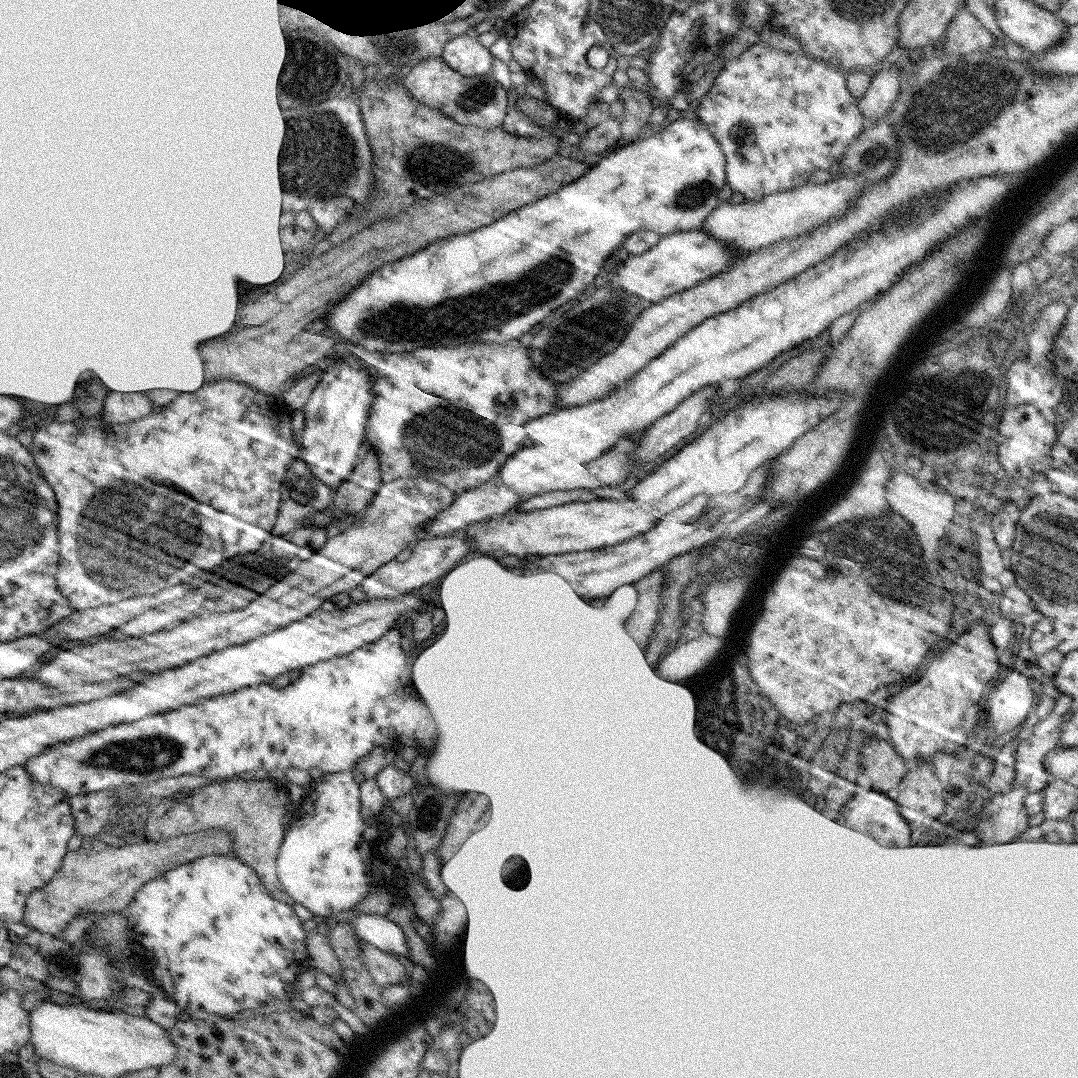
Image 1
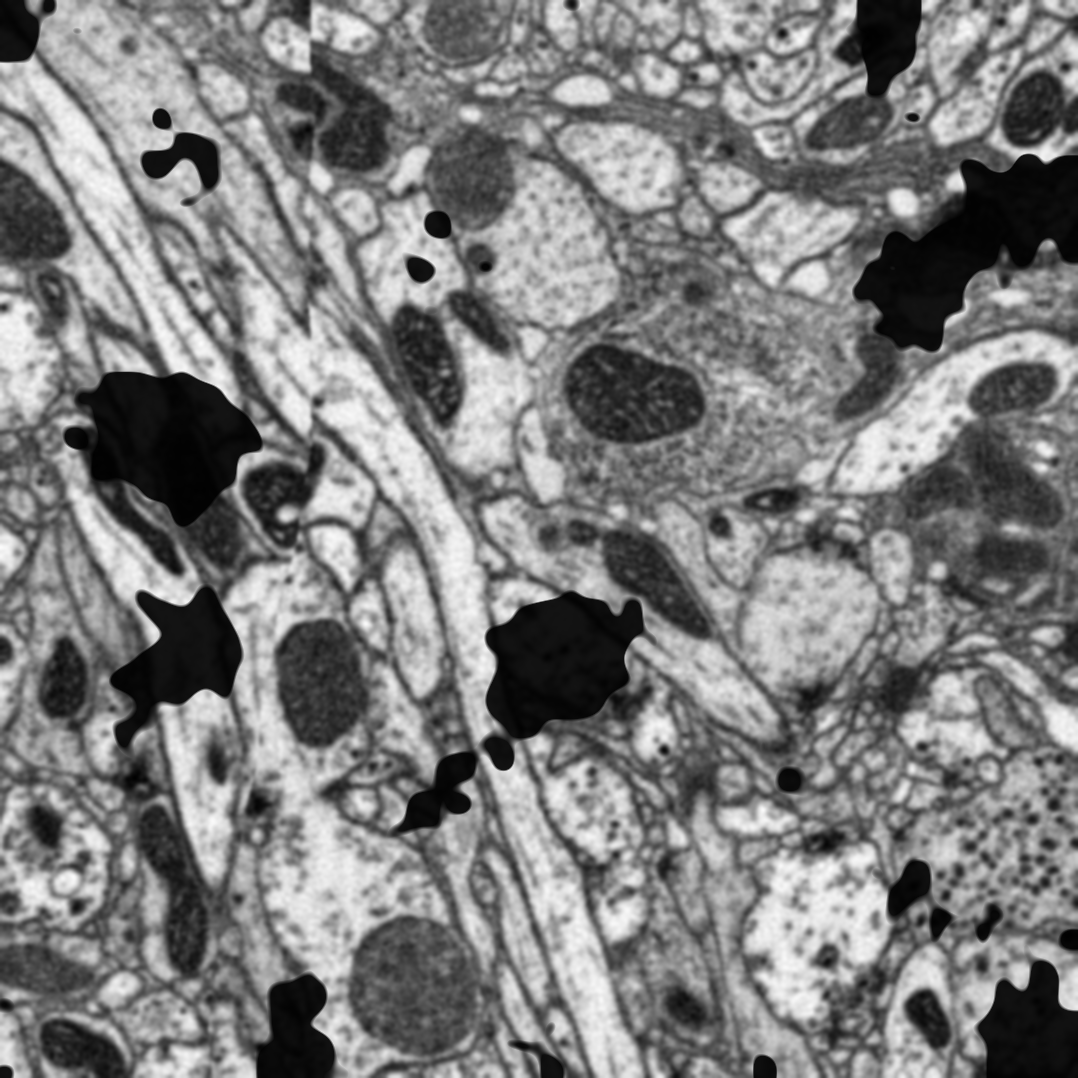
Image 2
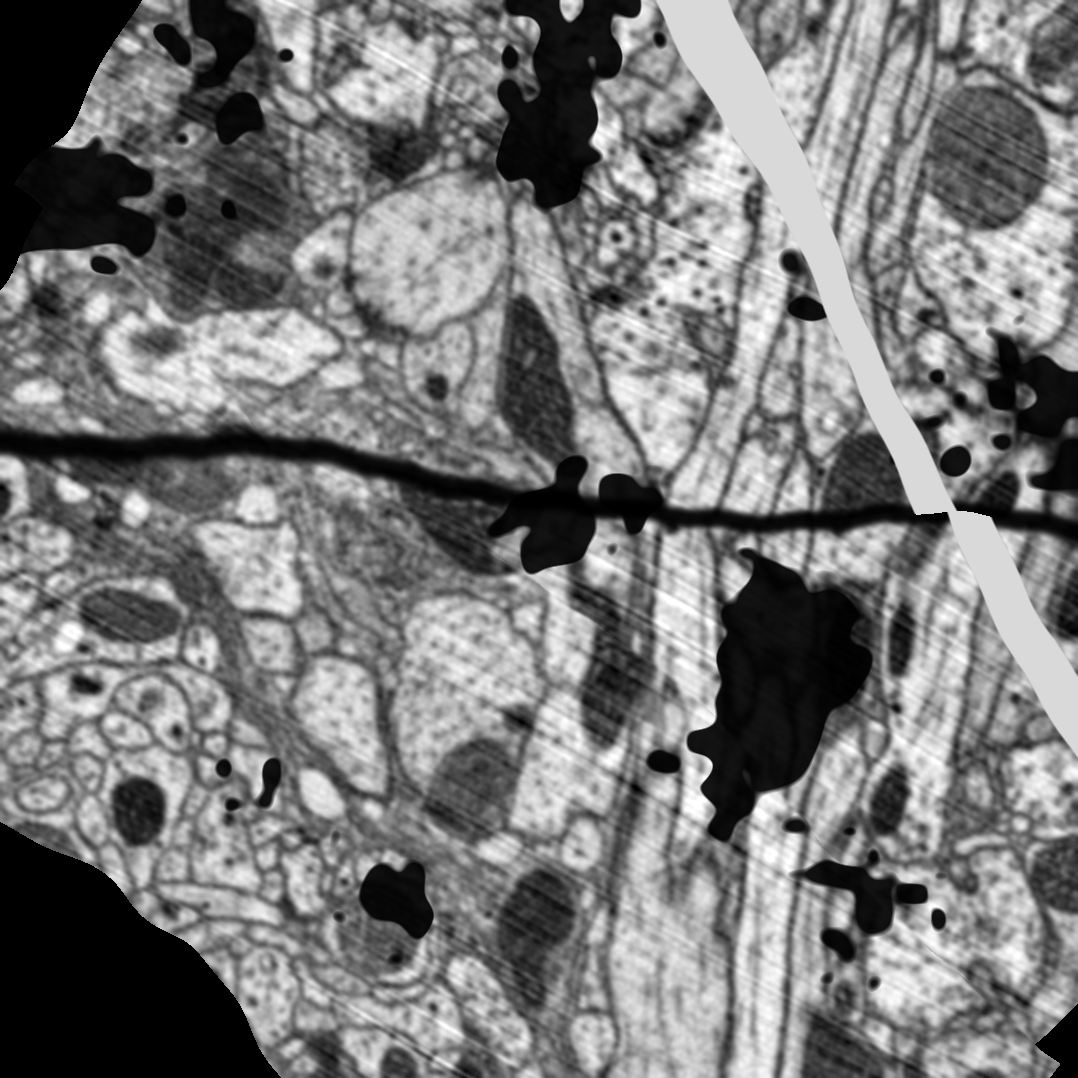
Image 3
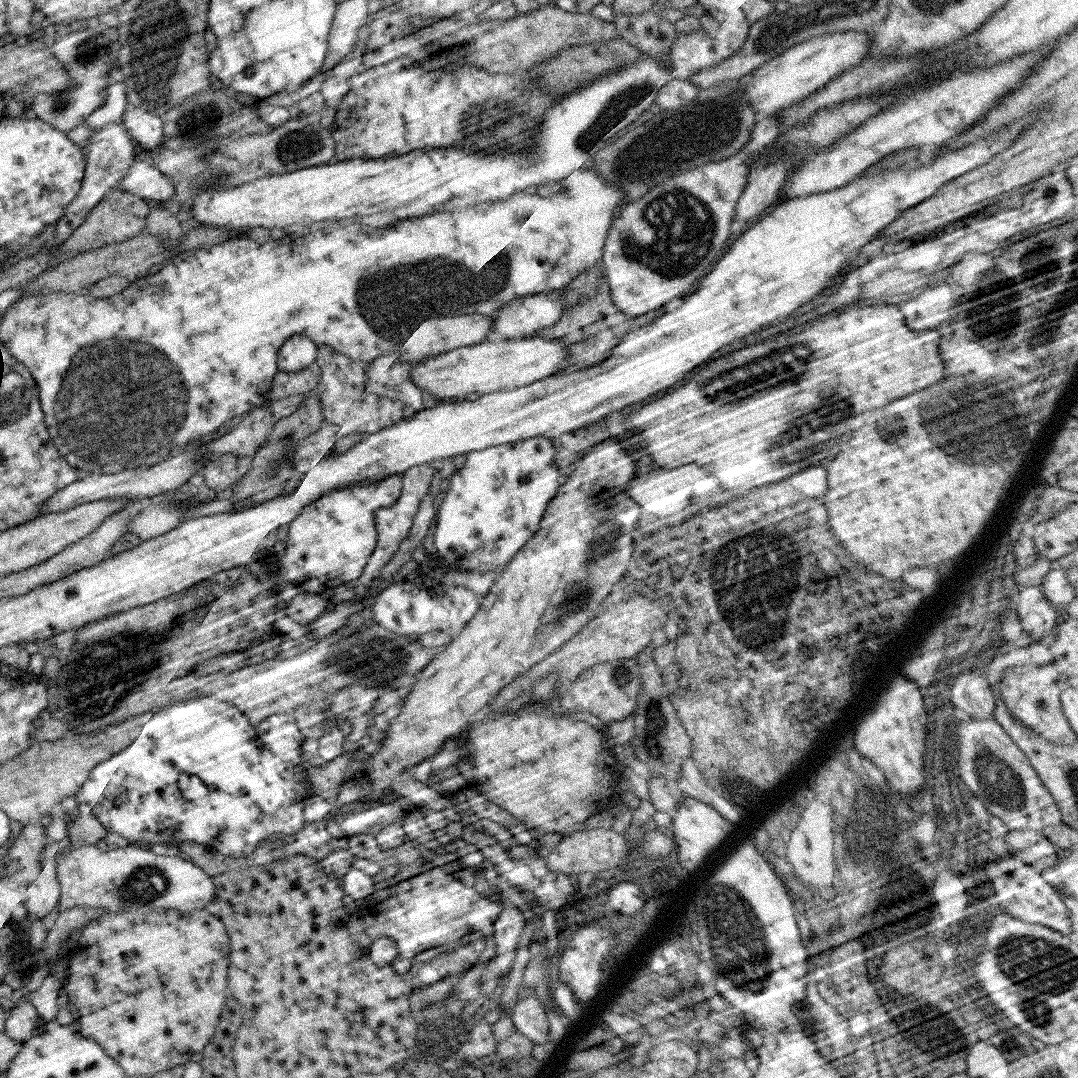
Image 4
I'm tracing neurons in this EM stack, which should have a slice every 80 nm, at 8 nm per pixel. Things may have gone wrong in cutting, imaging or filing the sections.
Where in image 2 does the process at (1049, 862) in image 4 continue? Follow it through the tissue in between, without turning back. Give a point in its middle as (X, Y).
(923, 98)

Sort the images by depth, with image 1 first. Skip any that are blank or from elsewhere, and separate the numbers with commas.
1, 3, 2, 4

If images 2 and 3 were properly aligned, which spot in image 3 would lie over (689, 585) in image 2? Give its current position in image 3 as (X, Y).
(502, 346)

